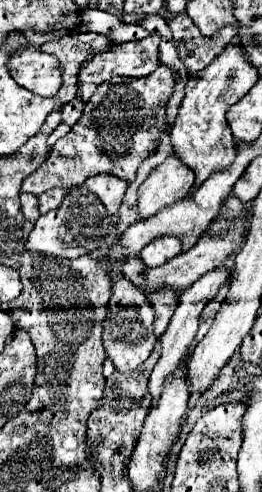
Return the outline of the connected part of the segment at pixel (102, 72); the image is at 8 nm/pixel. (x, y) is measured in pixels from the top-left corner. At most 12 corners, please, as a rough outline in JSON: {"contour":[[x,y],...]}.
{"contour":[[160,37],[120,43],[80,73],[86,103],[114,75],[140,79],[160,65]]}

